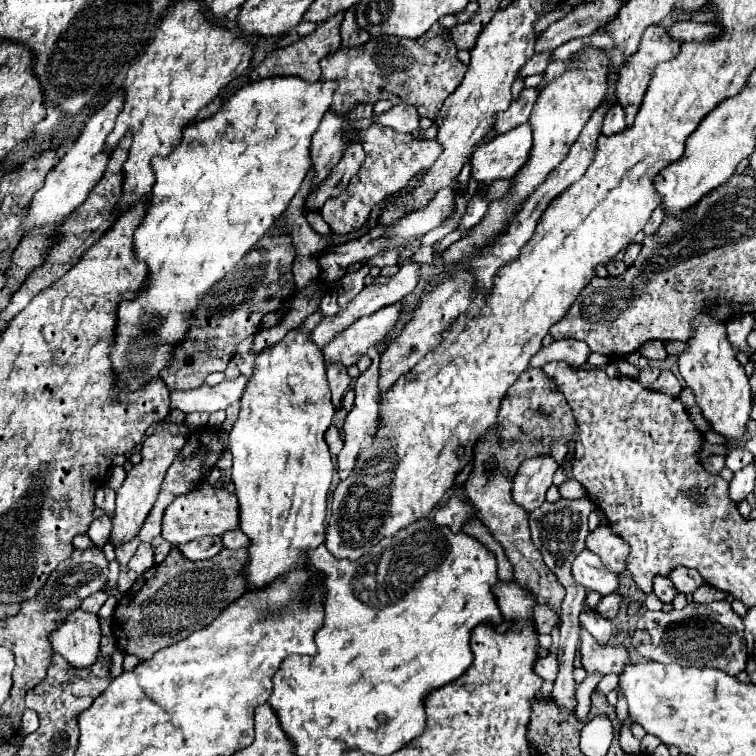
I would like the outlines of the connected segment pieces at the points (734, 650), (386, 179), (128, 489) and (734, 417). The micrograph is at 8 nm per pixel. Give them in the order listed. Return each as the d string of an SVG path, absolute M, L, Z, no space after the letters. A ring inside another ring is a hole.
M727 600L699 604L689 602L683 610L649 612L639 616L637 630L631 636L633 648L647 660L677 662L679 666L709 666L723 670L729 676L737 676L745 670L747 650L743 644L743 618L733 612ZM683 610L703 610L701 616L687 616Z
M371 124L367 130L363 130L361 140L367 154L365 162L361 164L359 172L349 180L345 188L347 192L341 192L335 198L327 198L323 208L319 210L331 232L339 236L361 230L375 204L405 188L419 170L429 168L439 156L439 144L435 144L435 140L415 140L411 134L399 134L393 128L385 128L381 124Z
M159 422L159 424L153 424L151 430L147 432L143 444L141 444L141 456L143 460L139 464L135 464L129 472L127 472L127 478L123 482L123 486L117 490L117 508L115 508L115 514L113 514L113 528L111 528L111 536L109 536L109 544L111 546L121 546L129 540L133 540L147 514L149 514L149 508L151 504L155 504L155 496L159 494L159 486L163 482L163 476L167 472L167 468L171 466L171 460L175 456L175 452L179 452L183 440L187 438L187 432L191 432L189 426L185 424L171 424L171 422Z
M701 314L695 324L695 334L689 340L689 348L679 356L679 372L687 388L695 394L695 402L701 408L703 418L711 430L725 438L725 442L737 442L747 438L747 422L751 414L751 388L743 366L735 358L735 350L727 340L725 324Z

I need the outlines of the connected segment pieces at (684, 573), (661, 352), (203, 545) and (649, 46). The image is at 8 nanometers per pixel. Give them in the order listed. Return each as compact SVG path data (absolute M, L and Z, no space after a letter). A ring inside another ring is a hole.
M677 566L677 568L669 574L669 580L673 582L673 586L675 586L679 592L685 592L685 594L691 594L697 586L703 584L703 578L699 576L699 572L689 570L689 568L683 568L683 566Z
M647 342L639 348L639 354L649 360L665 360L667 358L667 350L665 350L663 342Z
M205 536L195 542L187 542L187 544L179 546L183 556L187 556L189 560L207 560L207 558L215 556L221 548L223 548L223 542L219 536Z
M655 24L655 26L649 26L649 28L645 30L645 34L643 34L643 38L641 38L641 44L639 44L639 50L637 50L633 56L627 58L625 68L619 72L619 78L617 78L617 100L619 100L619 104L623 106L623 110L625 110L625 114L627 114L627 124L629 124L629 126L633 124L635 114L637 114L637 110L639 110L639 106L641 106L641 100L643 100L643 94L645 94L647 84L649 84L649 80L651 80L651 72L653 72L655 64L659 64L659 62L663 62L663 60L671 60L673 56L677 56L681 44L683 44L683 42L673 40L673 38L669 36L669 32L667 32L665 26Z

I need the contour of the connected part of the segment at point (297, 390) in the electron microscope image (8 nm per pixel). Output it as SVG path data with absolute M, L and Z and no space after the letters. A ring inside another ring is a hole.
M291 330L281 342L257 356L249 386L241 398L239 418L231 428L229 448L233 454L231 478L239 502L239 530L249 538L247 564L243 566L243 578L249 590L263 590L293 570L307 570L313 580L325 584L325 574L307 564L305 558L309 550L325 542L325 506L333 478L333 462L323 434L331 426L333 414L323 354L321 348L309 340L309 334Z

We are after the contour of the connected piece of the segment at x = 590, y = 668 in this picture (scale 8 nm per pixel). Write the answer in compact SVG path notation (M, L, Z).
M581 630L579 652L581 652L581 664L587 674L595 674L595 672L619 674L619 672L623 672L623 666L629 664L625 646L609 646L607 644L607 648L599 648L595 644L595 638L587 630Z

